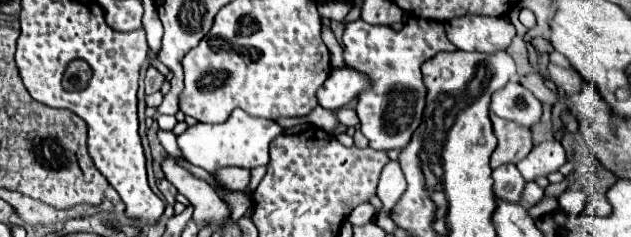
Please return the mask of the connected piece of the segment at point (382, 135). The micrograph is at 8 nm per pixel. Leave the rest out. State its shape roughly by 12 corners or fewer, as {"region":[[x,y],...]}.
{"region":[[441,22],[347,24],[343,58],[367,74],[357,98],[373,150],[421,124],[421,64],[457,48]]}

